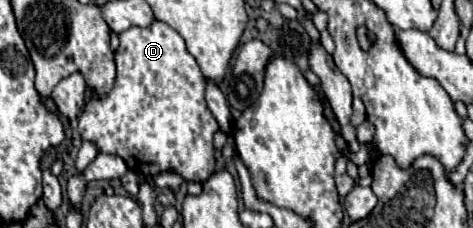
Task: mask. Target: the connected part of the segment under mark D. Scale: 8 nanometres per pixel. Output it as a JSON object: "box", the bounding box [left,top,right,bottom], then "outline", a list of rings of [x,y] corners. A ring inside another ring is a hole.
{"box":[78,21,220,183],"outline":[[[154,21],[148,27],[130,27],[120,33],[120,45],[114,53],[114,61],[114,87],[104,97],[92,97],[79,117],[78,130],[82,139],[96,143],[100,153],[120,155],[128,169],[138,175],[154,177],[164,171],[174,171],[186,181],[204,183],[216,169],[212,137],[220,127],[202,97],[204,75],[196,59],[186,51],[184,39],[162,21]]]}

